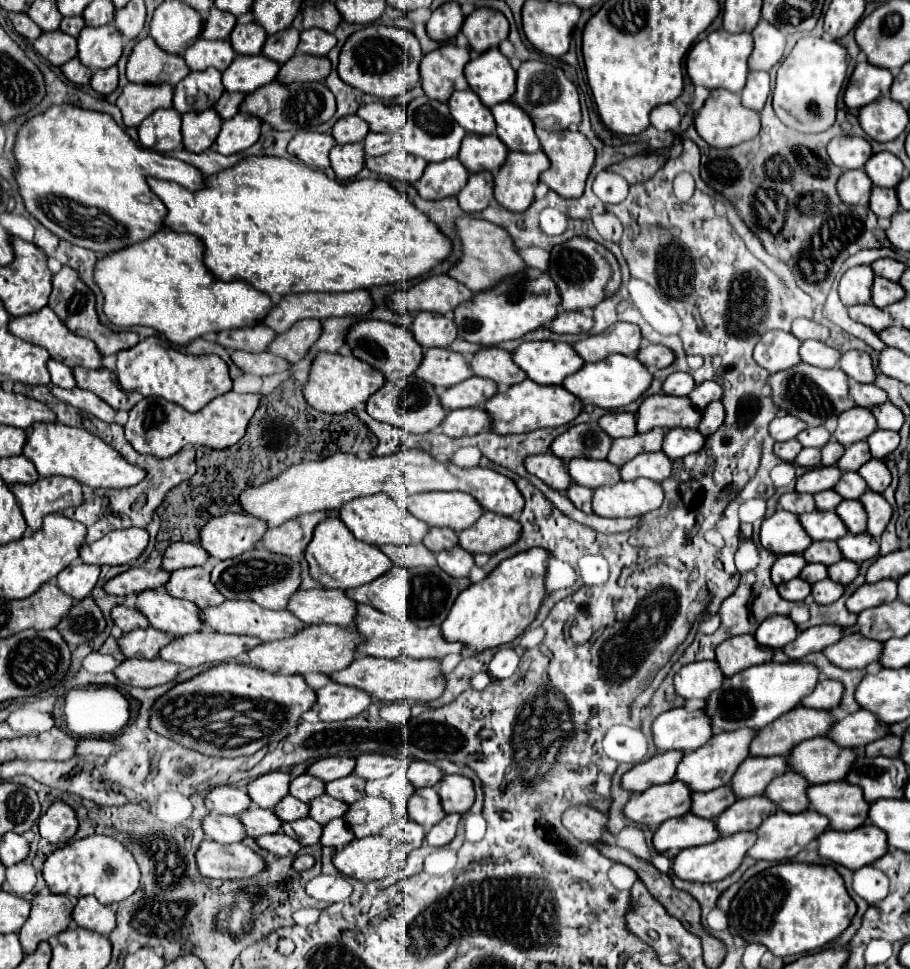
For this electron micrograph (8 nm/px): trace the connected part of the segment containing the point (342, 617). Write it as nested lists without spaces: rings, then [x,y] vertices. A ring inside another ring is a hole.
[[[298,590],[288,602],[288,610],[300,616],[304,624],[338,624],[350,626],[356,614],[356,602],[344,590]]]

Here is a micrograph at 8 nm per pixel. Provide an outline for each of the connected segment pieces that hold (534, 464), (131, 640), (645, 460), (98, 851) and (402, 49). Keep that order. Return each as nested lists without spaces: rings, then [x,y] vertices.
[[[552,452],[546,454],[530,454],[524,458],[524,468],[528,470],[528,474],[538,476],[544,484],[548,484],[550,488],[564,492],[564,488],[568,488],[568,484],[572,482],[572,478],[566,474],[566,462],[560,460],[558,456],[554,456]]]
[[[148,626],[144,630],[132,630],[116,642],[126,658],[156,658],[158,650],[168,644],[168,640],[168,634]]]
[[[642,452],[620,468],[622,480],[636,480],[644,476],[660,482],[668,478],[670,472],[672,472],[672,460],[664,452]]]
[[[88,836],[82,840],[76,840],[72,844],[66,844],[64,848],[58,848],[56,852],[52,852],[48,856],[48,860],[44,862],[44,882],[48,884],[50,892],[54,894],[64,894],[64,896],[72,896],[72,898],[82,898],[82,896],[96,896],[98,902],[102,904],[114,904],[120,900],[126,900],[128,896],[132,896],[140,884],[140,870],[138,864],[134,862],[132,854],[114,838],[110,836]]]
[[[370,24],[354,32],[346,40],[340,54],[338,74],[346,84],[352,84],[354,88],[360,88],[366,94],[380,98],[396,98],[420,82],[418,74],[420,60],[422,60],[420,42],[410,30]]]

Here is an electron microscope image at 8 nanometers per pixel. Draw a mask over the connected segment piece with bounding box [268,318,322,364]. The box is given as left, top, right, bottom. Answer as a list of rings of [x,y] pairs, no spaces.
[[[312,318],[300,320],[290,330],[278,334],[268,346],[268,352],[294,364],[306,356],[308,348],[318,340],[320,332],[322,332],[322,326],[318,320],[312,320]]]

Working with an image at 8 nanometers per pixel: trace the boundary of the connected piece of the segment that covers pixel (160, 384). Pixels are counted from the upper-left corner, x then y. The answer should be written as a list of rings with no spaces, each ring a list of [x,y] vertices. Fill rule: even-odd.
[[[150,336],[138,342],[134,348],[118,352],[118,380],[124,390],[136,390],[142,396],[160,396],[174,404],[180,404],[188,412],[196,412],[212,398],[232,390],[228,366],[220,356],[190,356],[168,346],[160,336]]]

